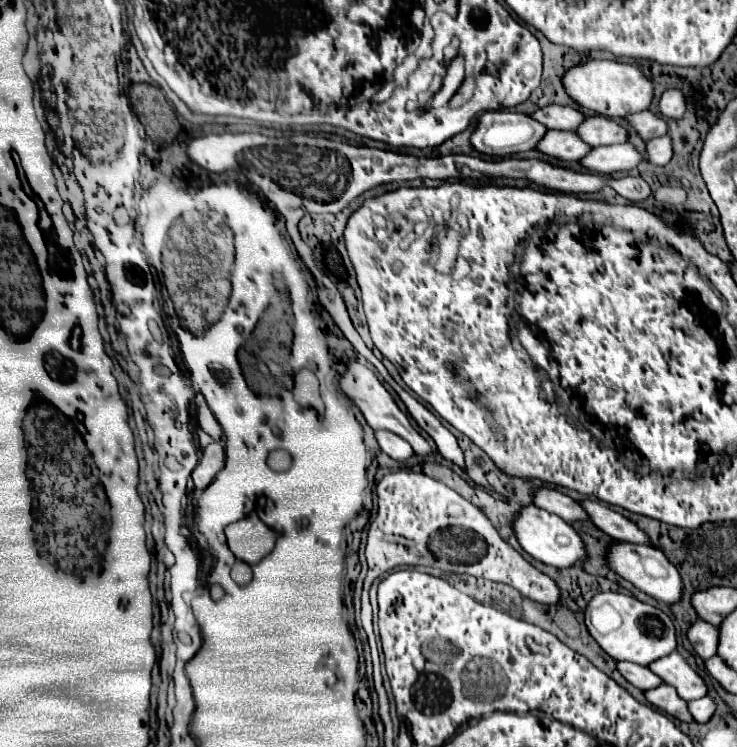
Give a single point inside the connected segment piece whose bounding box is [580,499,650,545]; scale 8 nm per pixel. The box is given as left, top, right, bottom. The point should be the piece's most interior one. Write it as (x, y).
(612, 523)

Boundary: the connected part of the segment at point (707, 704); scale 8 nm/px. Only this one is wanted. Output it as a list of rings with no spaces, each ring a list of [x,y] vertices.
[[[702,697],[696,701],[688,701],[688,711],[696,723],[708,723],[716,711],[716,703],[710,697]]]

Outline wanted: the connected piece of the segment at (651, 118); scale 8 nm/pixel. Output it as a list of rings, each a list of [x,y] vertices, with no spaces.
[[[652,111],[632,113],[632,115],[626,117],[626,121],[628,121],[630,129],[632,129],[634,133],[638,133],[640,139],[644,139],[644,141],[654,139],[654,137],[662,137],[662,135],[668,133],[666,121],[664,121],[660,115],[652,113]]]

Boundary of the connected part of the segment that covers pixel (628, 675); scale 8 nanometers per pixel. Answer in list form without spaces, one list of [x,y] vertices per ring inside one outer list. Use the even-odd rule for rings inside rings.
[[[620,661],[616,663],[616,669],[620,671],[620,675],[630,681],[634,687],[646,691],[646,689],[652,689],[660,683],[660,679],[646,667],[642,665],[636,665],[636,663],[628,663],[628,661]]]

